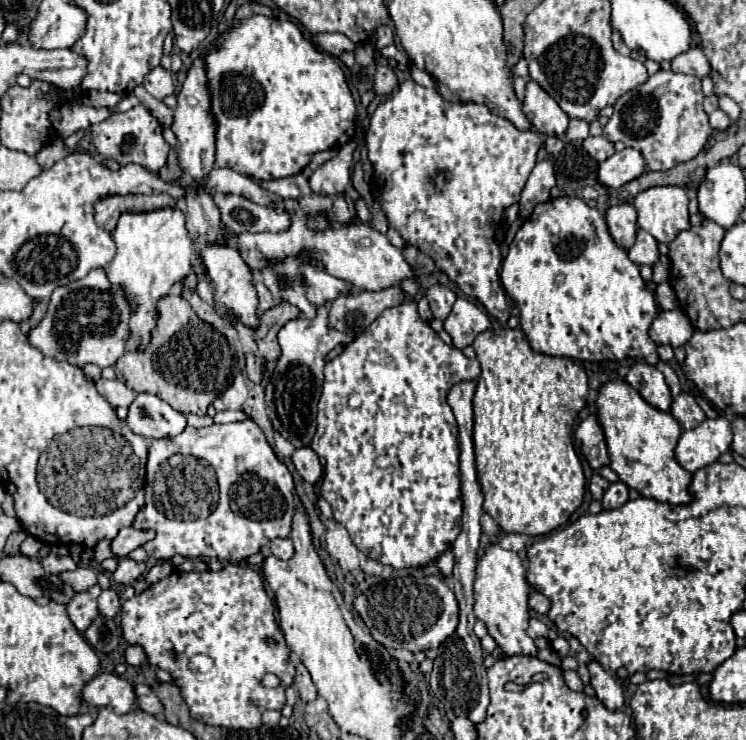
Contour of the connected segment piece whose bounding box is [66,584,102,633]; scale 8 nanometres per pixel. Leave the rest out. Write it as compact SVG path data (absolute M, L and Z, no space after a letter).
M96 584L92 589L88 589L88 591L74 593L72 601L66 605L68 615L70 615L72 623L76 625L76 629L78 629L80 633L84 633L84 631L88 629L88 625L96 619L96 615L98 615L96 597L98 597L101 592L101 587L98 587L98 584Z

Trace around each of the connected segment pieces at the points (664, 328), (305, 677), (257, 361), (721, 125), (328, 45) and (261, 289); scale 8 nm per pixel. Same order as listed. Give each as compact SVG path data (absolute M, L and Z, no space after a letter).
M680 309L660 311L650 327L652 341L670 345L674 349L684 345L692 337L692 333L692 323L688 321L688 317L684 317L684 313L680 313Z
M296 663L296 677L294 677L294 685L296 685L296 689L298 689L298 693L300 693L300 699L302 699L304 703L314 701L314 699L318 697L316 685L312 683L308 669L306 669L302 663Z
M252 353L246 355L246 375L248 375L250 381L260 383L260 379L262 379L262 367L264 367L262 357L256 357Z
M716 109L710 113L710 125L714 129L728 129L730 127L730 119L722 109Z
M320 33L316 35L316 43L330 55L334 57L340 57L344 51L348 53L354 53L356 49L356 43L352 43L346 35L342 33Z
M256 279L254 285L256 285L256 291L258 291L258 313L264 313L264 309L270 309L274 305L274 299L272 299L268 287L260 279Z

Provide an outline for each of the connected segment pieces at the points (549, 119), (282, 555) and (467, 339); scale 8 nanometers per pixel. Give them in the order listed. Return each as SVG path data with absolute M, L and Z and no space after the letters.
M526 83L526 97L524 97L524 115L534 125L536 131L542 135L558 135L562 137L568 127L568 115L560 109L560 105L536 83Z
M288 537L286 539L274 539L270 543L270 551L272 551L272 555L276 555L282 561L288 561L294 555L294 547L292 547L292 541Z
M458 297L450 315L444 321L444 329L450 333L452 343L458 349L472 345L474 337L490 327L488 313L466 297Z

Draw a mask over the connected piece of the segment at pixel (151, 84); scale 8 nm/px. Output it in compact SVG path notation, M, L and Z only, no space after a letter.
M162 65L154 67L146 77L144 77L144 87L150 95L154 95L156 99L164 99L168 95L174 93L174 81L172 81L172 73L166 71Z

